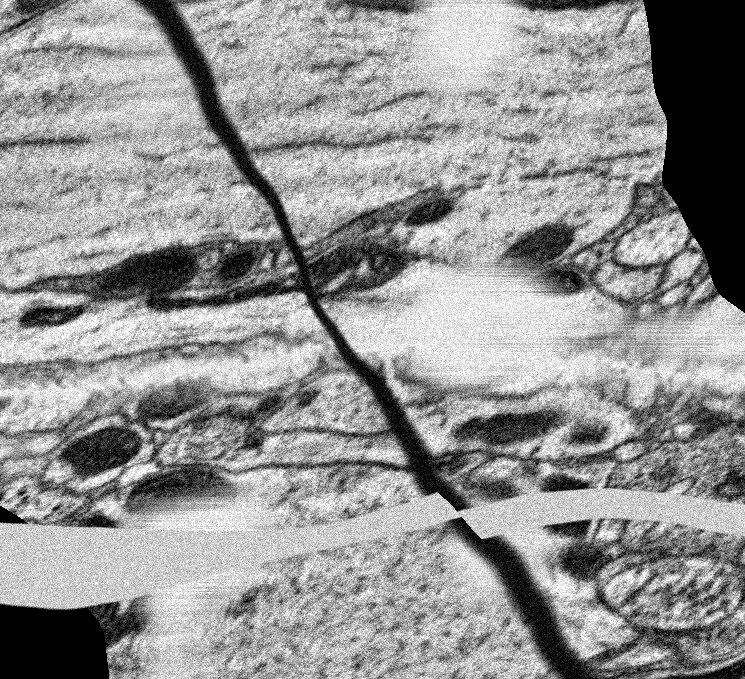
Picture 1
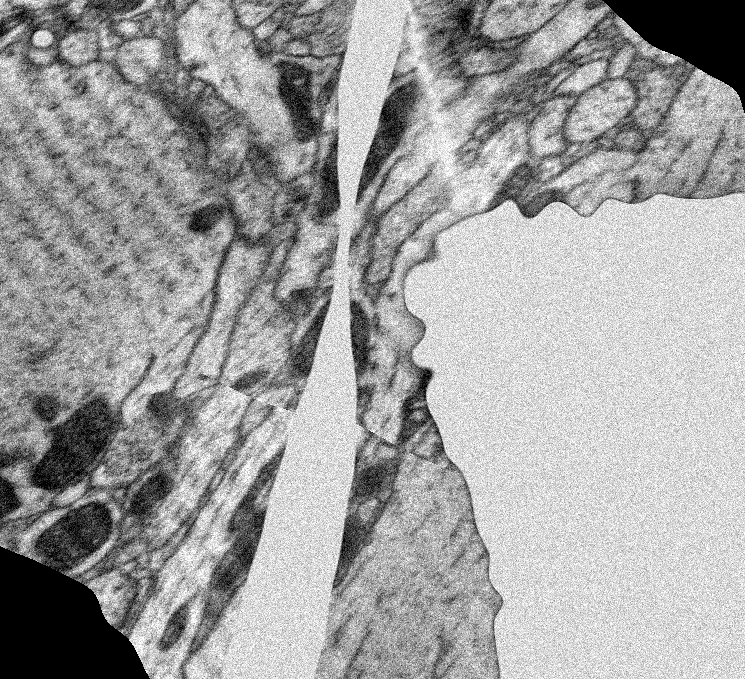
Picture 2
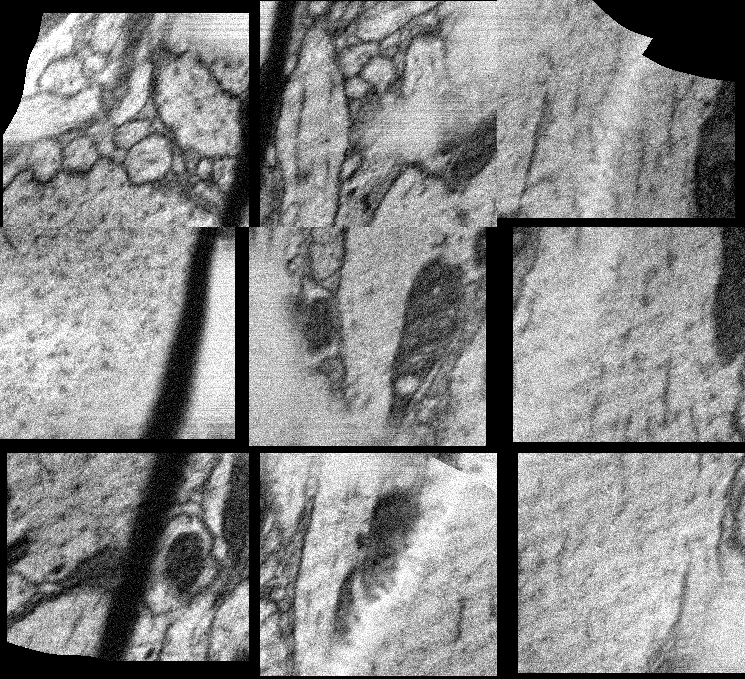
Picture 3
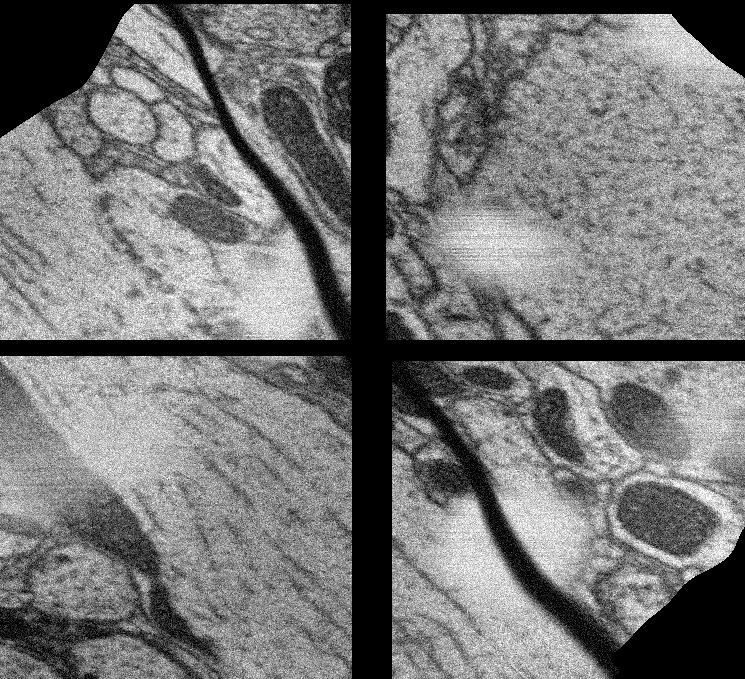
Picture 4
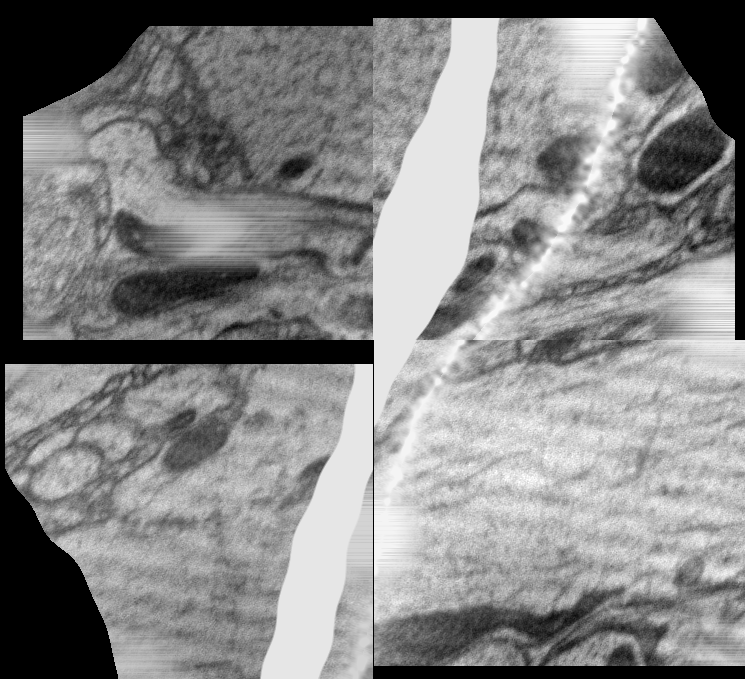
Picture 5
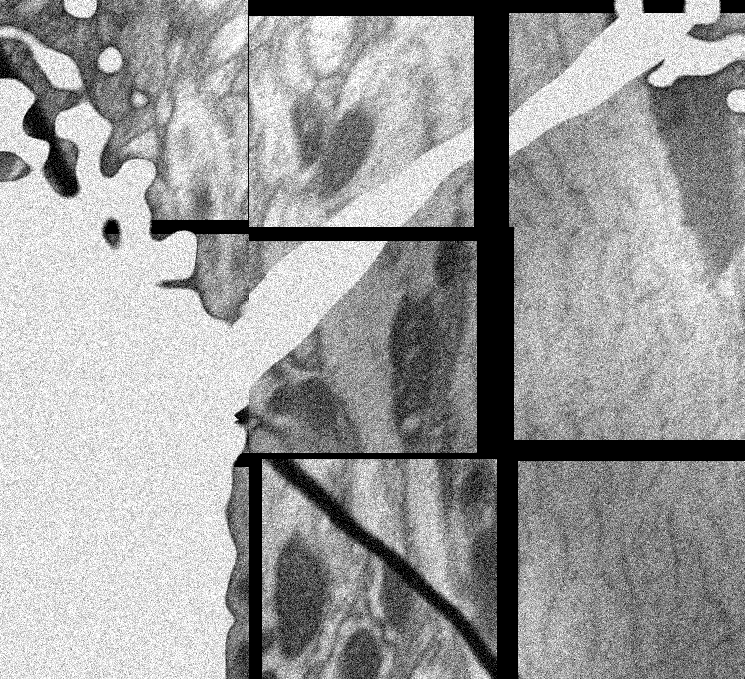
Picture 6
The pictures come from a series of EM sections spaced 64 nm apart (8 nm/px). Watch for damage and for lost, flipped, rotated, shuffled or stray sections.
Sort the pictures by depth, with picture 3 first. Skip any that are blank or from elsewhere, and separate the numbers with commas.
3, 6, 1, 2, 4, 5

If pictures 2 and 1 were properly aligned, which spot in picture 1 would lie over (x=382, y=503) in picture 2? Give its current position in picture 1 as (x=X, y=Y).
(x=216, y=249)

